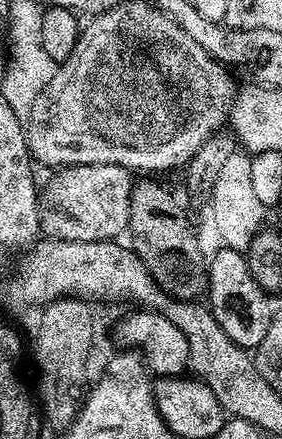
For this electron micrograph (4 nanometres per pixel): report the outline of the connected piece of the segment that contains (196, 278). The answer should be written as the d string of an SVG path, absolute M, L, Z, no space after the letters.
M141 177L134 182L131 193L131 217L129 218L129 229L127 232L128 242L131 249L136 253L143 265L151 273L151 277L175 299L187 299L197 301L206 294L209 286L209 272L206 267L207 255L201 252L201 243L197 240L197 231L189 220L187 212L181 208L181 203L161 183L156 183L156 178Z

